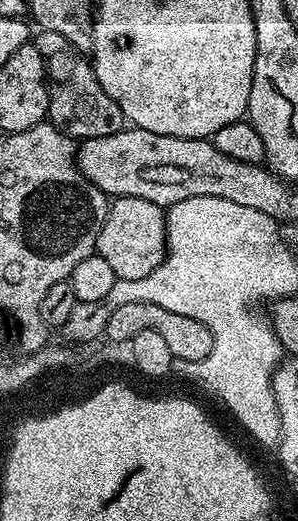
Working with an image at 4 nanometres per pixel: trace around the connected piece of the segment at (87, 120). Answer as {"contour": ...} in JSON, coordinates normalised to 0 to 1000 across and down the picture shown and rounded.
{"contour":[[[131,56],[107,84],[148,107],[154,154],[168,169],[168,190],[154,217],[171,242],[215,253],[232,265],[285,269],[322,261],[376,261],[403,253],[426,230],[403,215],[403,200],[336,169],[322,154],[315,121],[279,98],[258,96],[201,61]]]}

